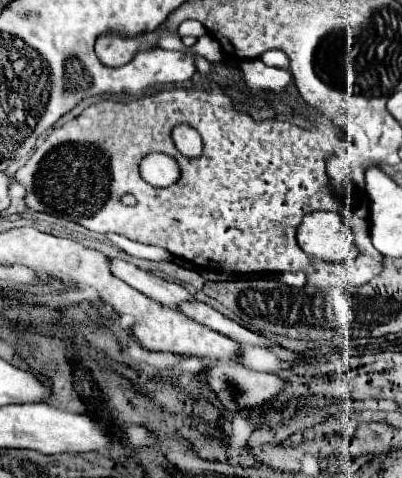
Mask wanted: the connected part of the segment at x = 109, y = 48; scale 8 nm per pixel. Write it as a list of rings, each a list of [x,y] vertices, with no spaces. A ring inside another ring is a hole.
[[[156,30],[150,34],[138,34],[134,38],[106,32],[96,40],[96,56],[106,66],[122,66],[130,62],[140,50],[152,50],[156,46],[158,46]]]

